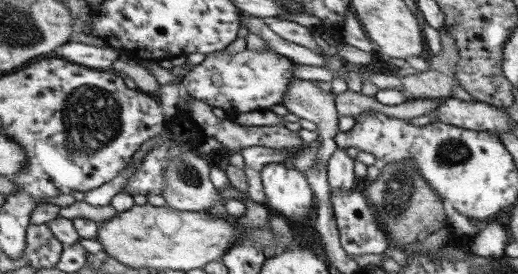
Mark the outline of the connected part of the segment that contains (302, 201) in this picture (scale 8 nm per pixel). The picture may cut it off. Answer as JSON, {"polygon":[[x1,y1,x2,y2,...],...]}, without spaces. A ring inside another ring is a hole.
{"polygon":[[270,163,262,166,260,181,266,201,263,203,272,213,282,215,286,220,298,221,312,212,313,194,304,175,282,163]]}

